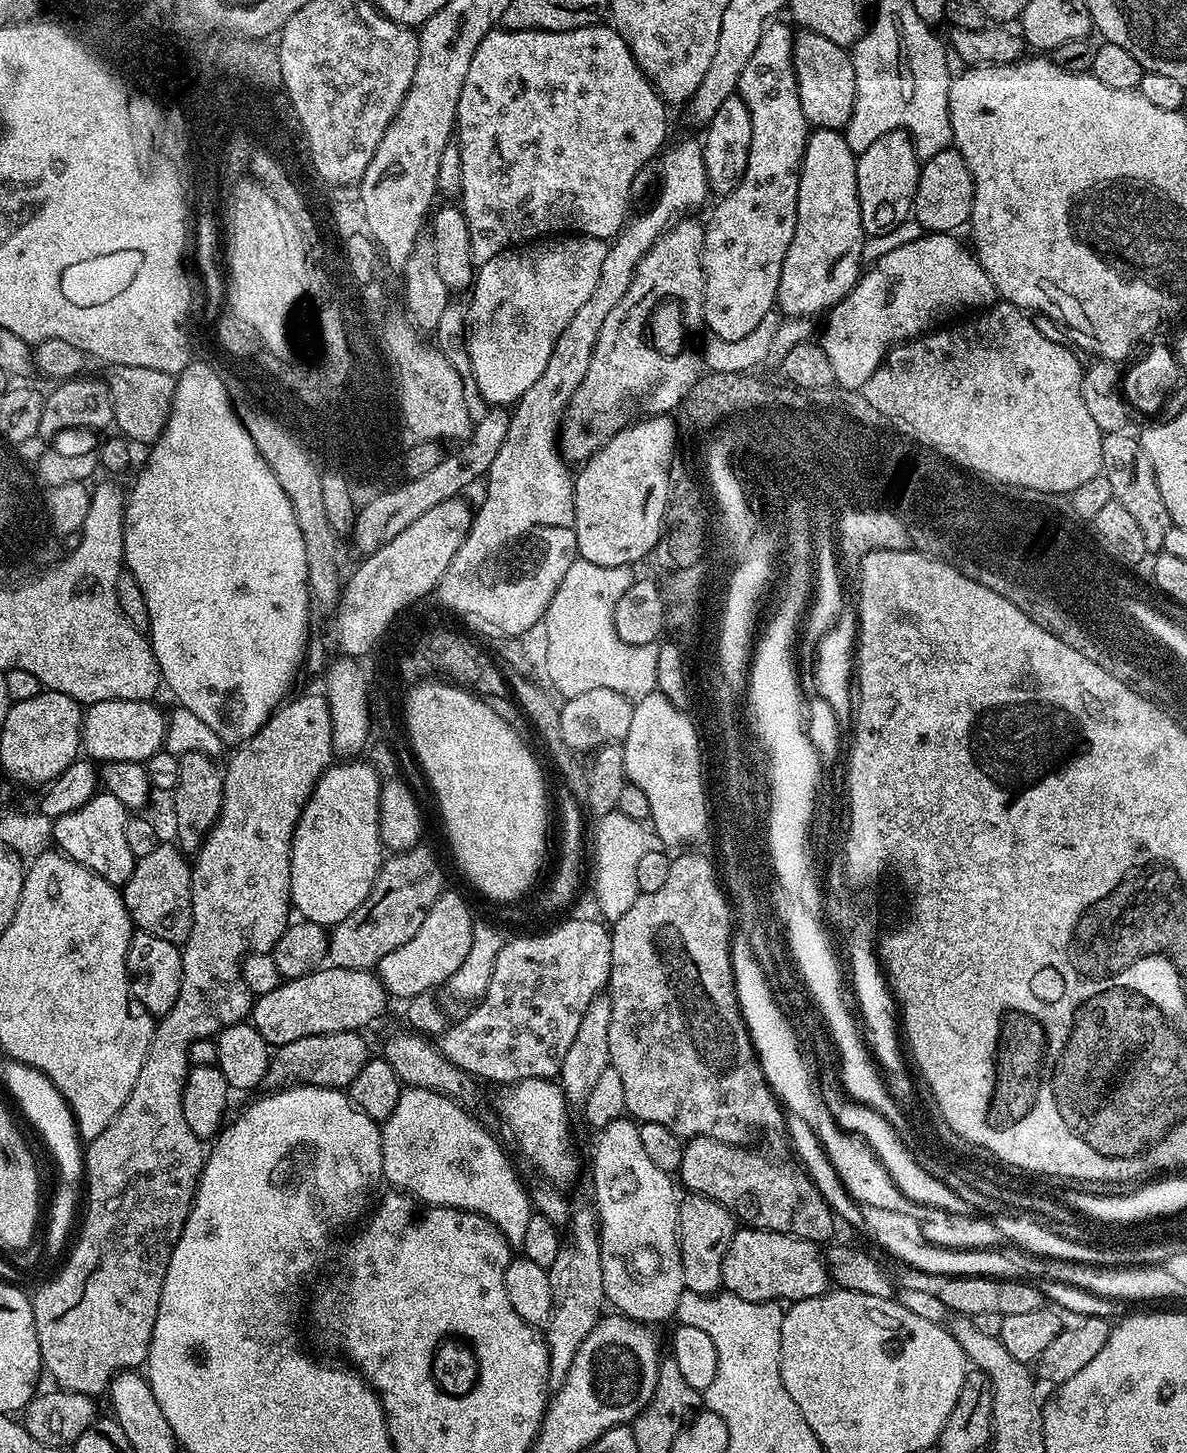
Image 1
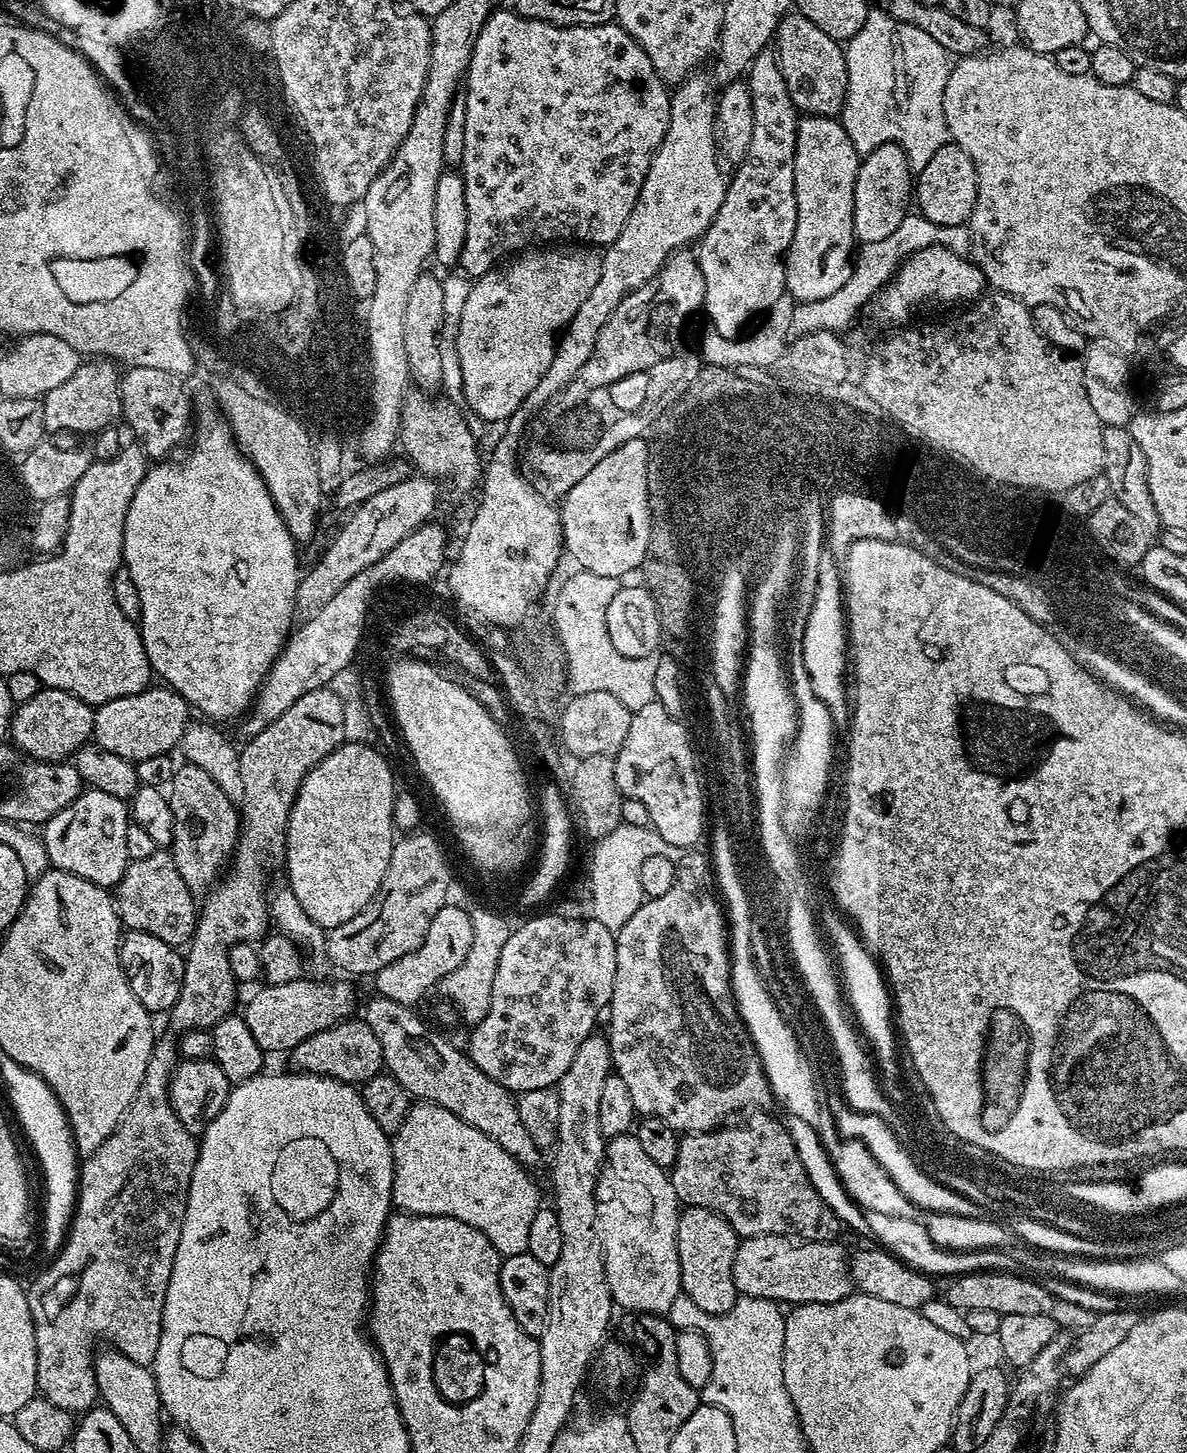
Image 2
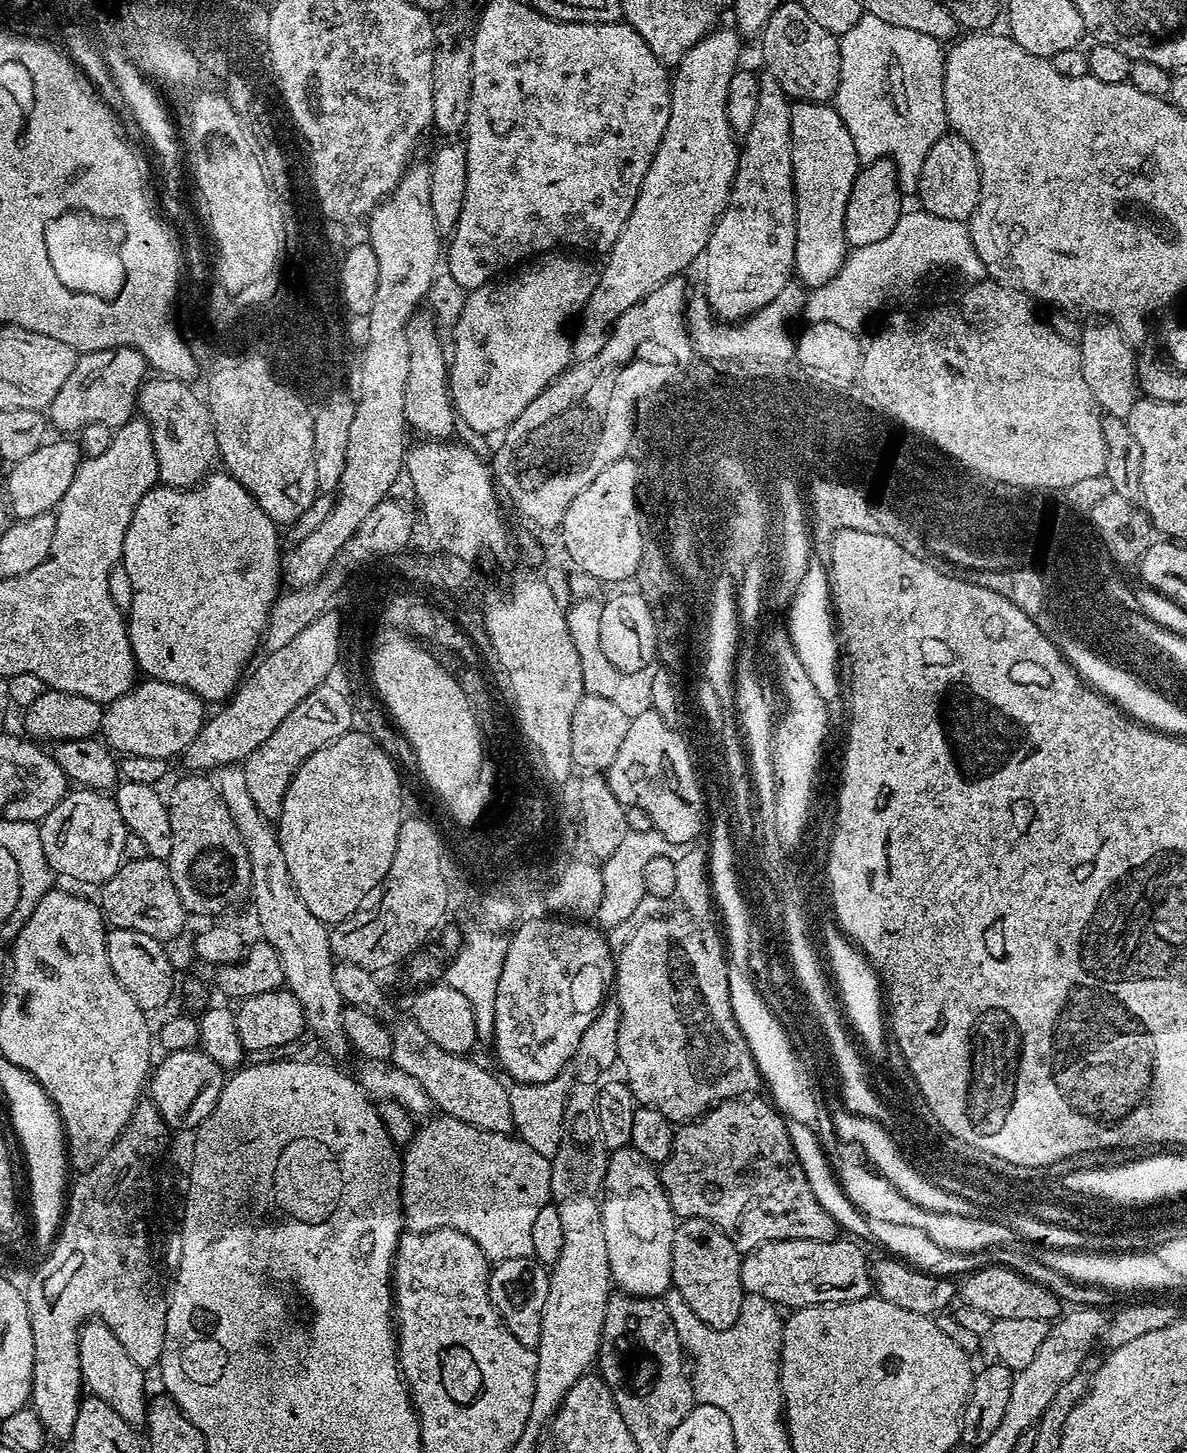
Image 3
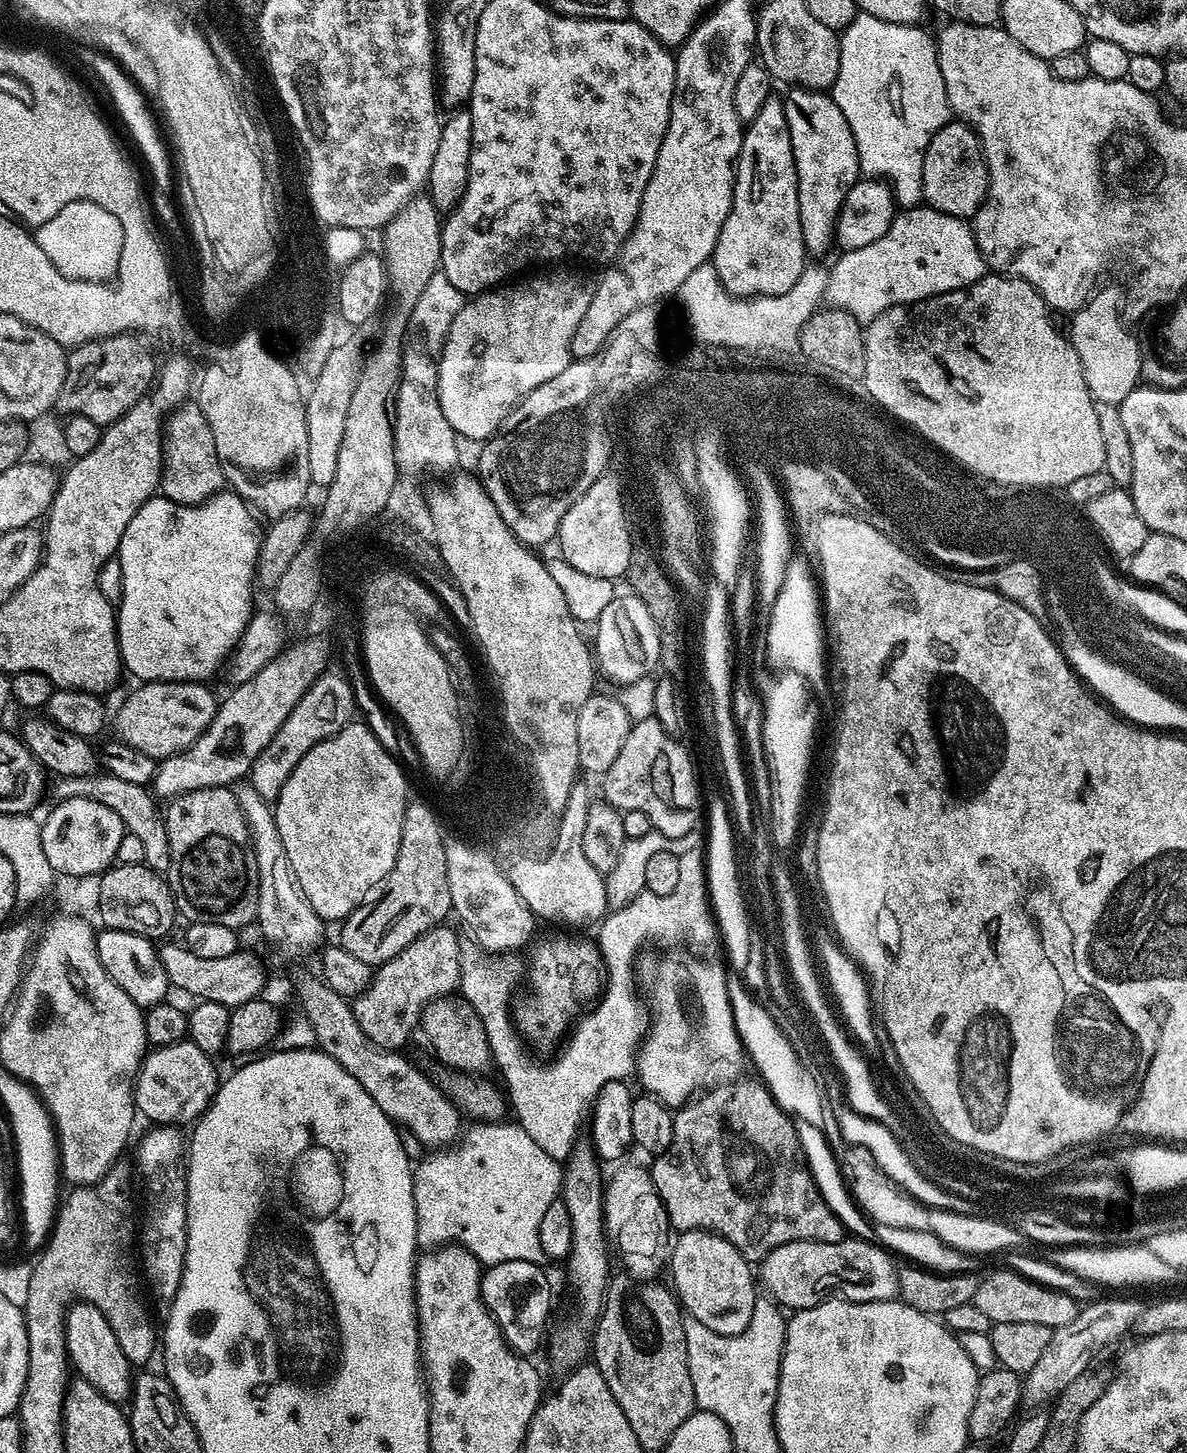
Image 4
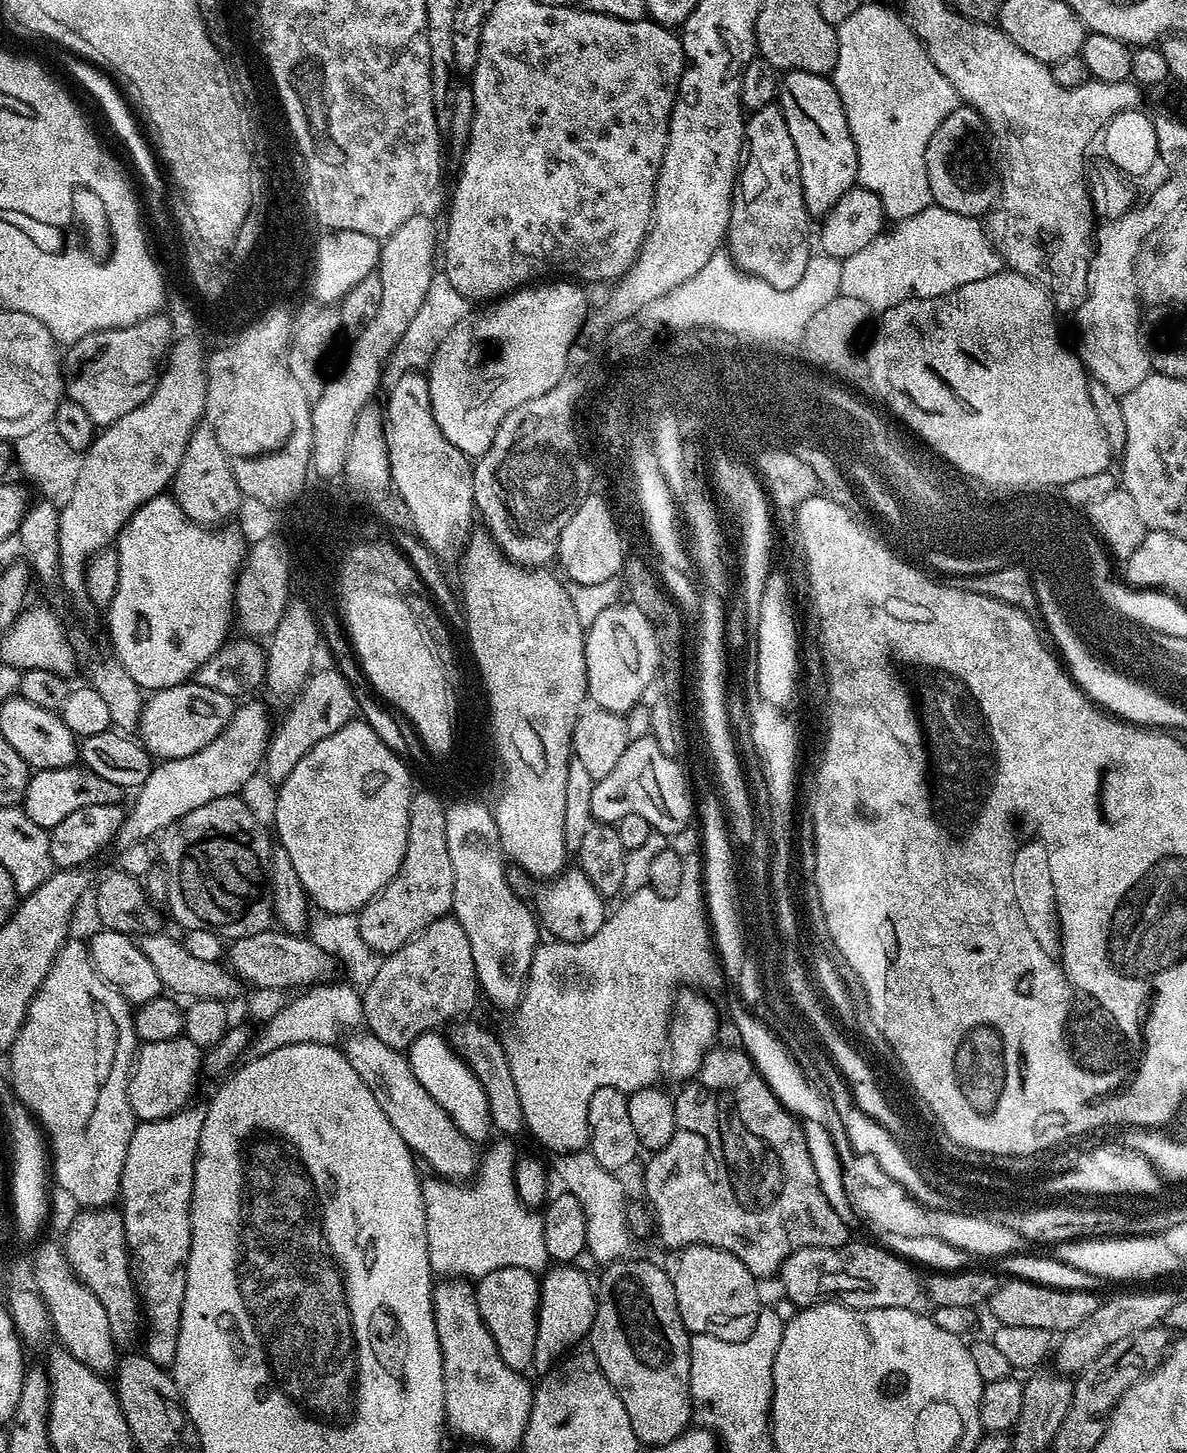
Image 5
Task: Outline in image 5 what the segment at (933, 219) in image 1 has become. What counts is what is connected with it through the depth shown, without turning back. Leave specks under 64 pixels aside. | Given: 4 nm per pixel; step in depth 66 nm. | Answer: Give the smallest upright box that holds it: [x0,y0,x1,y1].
[926,106,1000,217]

